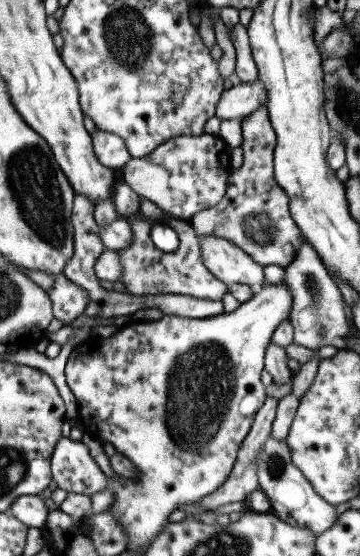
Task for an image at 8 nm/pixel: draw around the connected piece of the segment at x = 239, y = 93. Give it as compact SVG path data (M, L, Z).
M258 80L253 84L235 83L221 93L214 116L222 121L241 120L266 102L267 92Z

